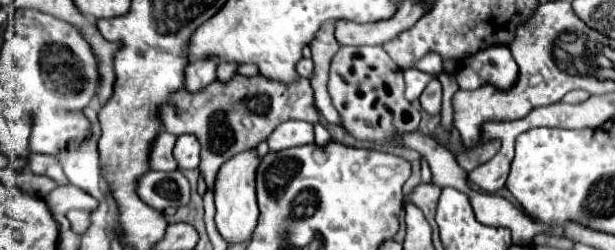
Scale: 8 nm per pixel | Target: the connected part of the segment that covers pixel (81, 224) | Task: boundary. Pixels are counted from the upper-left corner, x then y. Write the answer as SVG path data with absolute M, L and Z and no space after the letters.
M68 212L68 220L70 220L72 230L74 230L76 234L84 234L84 232L86 232L86 228L88 228L88 224L90 224L88 218L90 218L88 212Z

